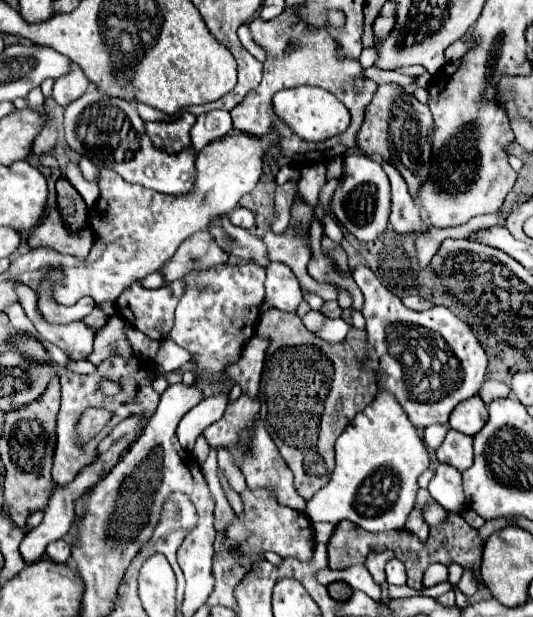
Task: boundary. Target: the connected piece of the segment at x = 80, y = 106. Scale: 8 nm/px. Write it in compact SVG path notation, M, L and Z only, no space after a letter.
M95 85L65 109L65 139L73 151L89 157L97 167L105 165L107 169L117 171L129 183L139 183L167 195L193 193L197 177L195 149L187 147L175 155L157 149L147 137L145 123L133 103L109 97L95 89Z

